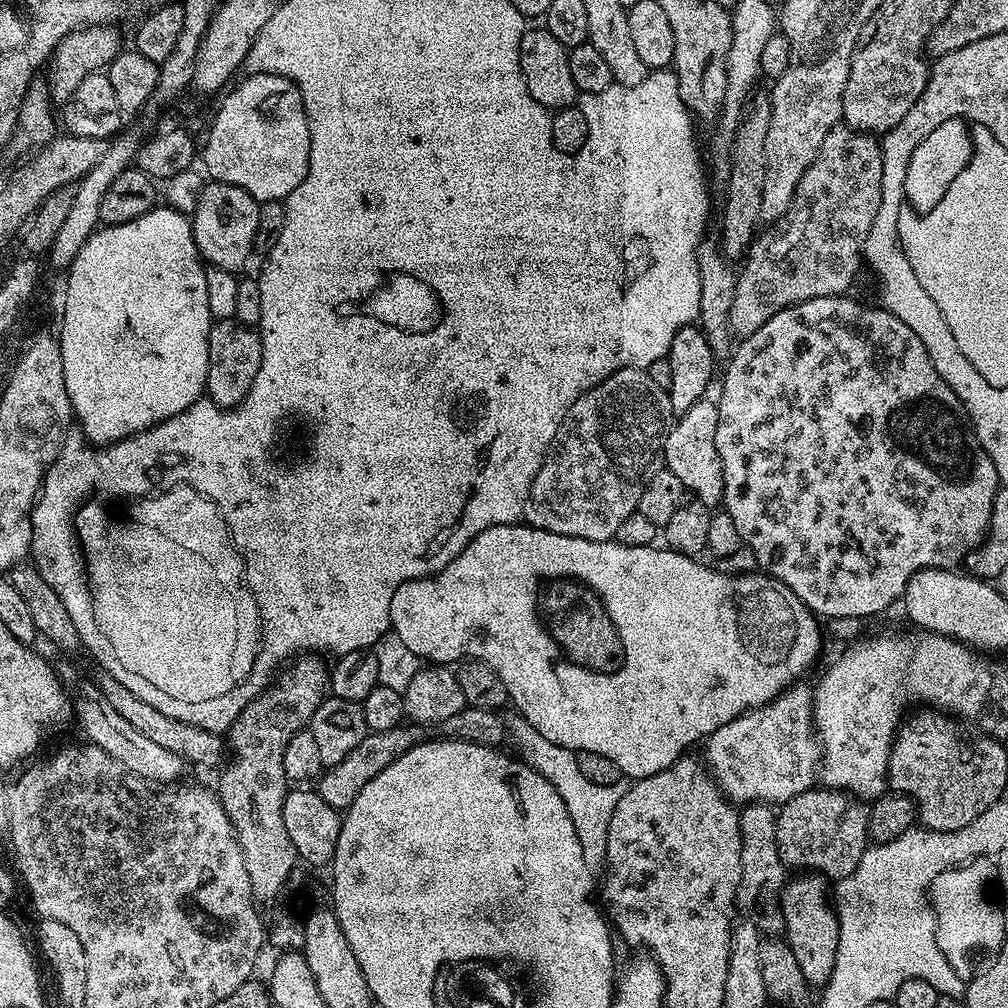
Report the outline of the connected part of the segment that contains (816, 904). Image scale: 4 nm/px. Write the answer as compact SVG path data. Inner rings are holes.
M796 874L785 883L780 893L780 905L784 915L783 939L788 941L790 950L794 950L794 959L802 969L802 978L810 986L827 984L830 974L834 974L834 958L838 958L838 918L833 901L830 899L830 886L820 874Z

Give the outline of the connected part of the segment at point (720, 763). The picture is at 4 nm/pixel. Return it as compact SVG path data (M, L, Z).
M797 682L770 703L742 713L726 726L718 726L703 741L702 760L708 775L729 801L740 806L779 806L817 783L821 754L812 723L812 693L809 685L807 688L804 682Z

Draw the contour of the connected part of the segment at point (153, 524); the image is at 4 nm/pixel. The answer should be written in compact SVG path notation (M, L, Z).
M187 486L160 490L155 494L137 499L129 503L132 505L129 506L128 513L118 517L117 520L111 520L102 505L87 503L79 505L74 517L74 527L79 547L82 549L88 587L96 592L96 608L100 608L100 620L104 620L104 632L112 636L112 644L116 644L116 652L120 652L120 660L124 660L128 668L136 668L140 676L148 676L152 684L160 684L160 688L168 688L172 696L183 696L185 702L206 702L210 698L222 698L222 694L234 690L234 686L238 686L248 676L253 662L256 661L262 638L262 625L260 608L257 607L256 600L248 591L248 582L244 578L244 558L233 544L228 524L224 521L224 516L216 503L208 496Z

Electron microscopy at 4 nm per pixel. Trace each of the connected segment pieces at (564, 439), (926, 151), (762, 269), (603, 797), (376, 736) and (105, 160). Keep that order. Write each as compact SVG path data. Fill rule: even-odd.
M623 368L610 374L601 384L579 396L574 406L570 406L530 486L527 523L563 536L594 542L611 541L618 526L622 526L622 522L637 511L644 487L656 471L665 467L664 439L668 437L673 420L668 389L658 386L645 369Z
M963 119L947 120L938 126L938 130L930 130L922 142L910 154L910 162L906 166L906 182L904 183L904 199L907 207L916 212L929 212L942 202L942 194L950 190L954 178L966 170L972 157L972 134L969 125Z
M837 126L826 134L820 152L814 162L802 174L798 190L786 210L778 219L771 221L768 228L753 239L751 248L739 269L734 290L734 303L730 306L732 335L743 338L754 334L758 326L766 326L774 314L810 298L842 296L856 280L856 271L862 268L866 234L874 226L878 206L882 206L882 150L881 141L875 135L856 132L847 126Z
M512 714L506 720L507 735L516 743L515 751L519 759L542 774L550 786L558 790L562 802L566 802L566 811L570 813L570 822L574 822L574 834L578 834L578 842L582 842L582 858L586 858L586 866L594 874L604 871L606 862L606 838L610 834L610 818L614 818L614 806L626 794L629 786L627 779L614 782L614 786L597 786L594 782L586 782L581 768L578 766L578 758L572 749L566 746L558 746L550 742L550 738L542 738L530 722L526 722L523 716ZM520 751L520 752L519 752Z
M411 722L405 723L392 730L369 732L354 746L346 758L342 758L332 768L325 769L316 784L316 791L321 798L332 808L346 810L352 804L354 798L361 793L361 790L377 777L391 762L396 761L413 746L421 744L426 738L425 727Z
M127 130L121 131L109 143L106 154L102 154L102 158L98 160L98 166L94 166L94 170L90 170L75 185L76 193L70 202L70 211L66 217L66 223L58 229L58 238L54 238L52 247L46 253L46 259L56 268L67 270L72 267L74 258L78 254L78 250L82 250L84 243L92 237L92 233L96 231L100 224L100 211L102 210L102 198L106 195L106 190L110 190L111 183L114 178L118 178L118 174L122 174L122 170L133 167L136 159L136 151L140 149L141 141L135 140Z

